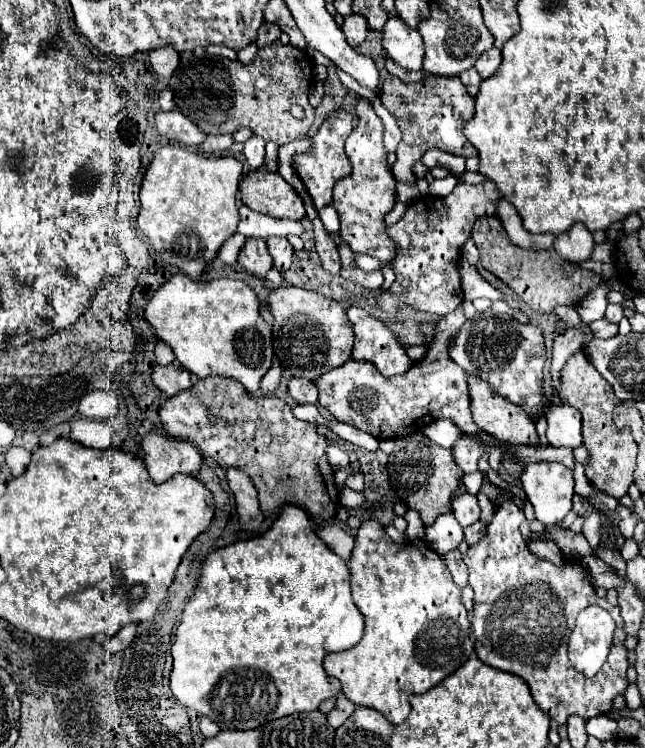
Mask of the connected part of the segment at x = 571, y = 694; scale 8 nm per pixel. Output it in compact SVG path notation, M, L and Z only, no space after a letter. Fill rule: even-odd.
M508 499L496 513L492 523L486 527L486 535L470 545L470 549L464 553L464 563L470 573L470 585L474 589L474 615L472 615L472 631L476 635L476 655L482 663L496 667L500 671L514 673L522 677L534 701L540 705L540 709L550 715L556 723L564 725L570 715L580 715L584 719L604 715L612 709L614 699L618 695L626 693L628 679L626 679L626 669L628 669L628 651L624 647L624 621L620 617L620 609L610 605L606 599L598 597L592 583L590 575L584 571L584 567L576 561L564 559L562 565L536 559L526 543L524 537L520 535L520 523L524 521L524 513ZM588 605L600 605L610 611L610 615L616 621L616 635L614 635L614 647L610 649L610 655L602 669L594 677L586 677L578 673L570 661L568 661L568 639L576 627L576 615Z

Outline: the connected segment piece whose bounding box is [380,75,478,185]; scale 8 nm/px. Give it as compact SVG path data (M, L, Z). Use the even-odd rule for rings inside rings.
M388 75L380 101L396 117L402 131L400 149L396 151L396 163L392 167L396 181L412 185L416 181L416 177L412 177L412 167L428 149L440 149L462 157L478 155L478 149L462 133L462 123L474 115L474 99L458 77L426 75L422 83L404 83L398 77Z

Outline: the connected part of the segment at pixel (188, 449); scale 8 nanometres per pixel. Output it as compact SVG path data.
M146 435L142 449L146 453L146 469L156 483L164 483L176 473L196 477L202 467L200 451L186 441L176 441L162 435Z

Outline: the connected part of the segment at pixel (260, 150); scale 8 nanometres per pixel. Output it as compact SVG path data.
M250 137L244 143L244 157L250 165L250 169L258 169L264 165L264 139L262 137Z

